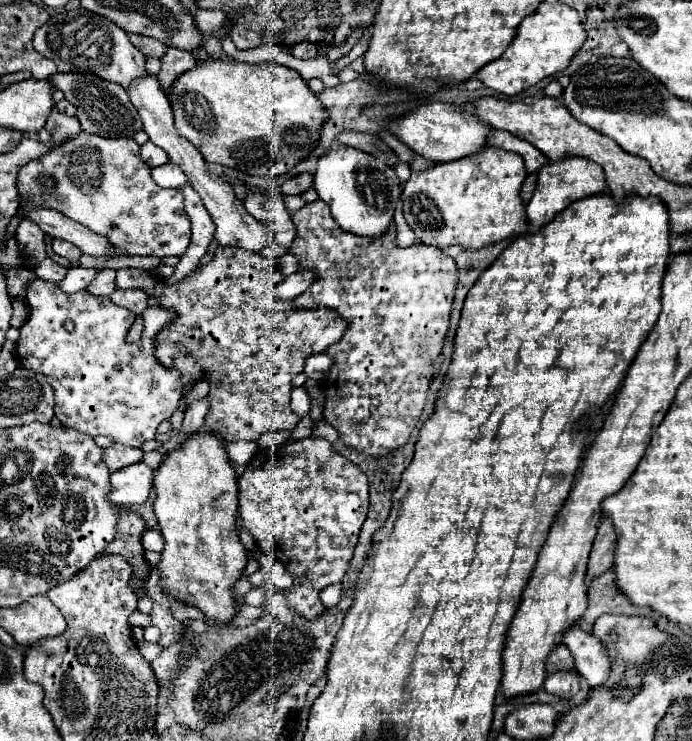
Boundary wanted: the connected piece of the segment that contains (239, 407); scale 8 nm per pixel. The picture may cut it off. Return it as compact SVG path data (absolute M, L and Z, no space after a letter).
M219 246L213 260L199 272L183 278L183 282L167 286L163 280L155 280L147 270L121 268L117 270L117 288L145 288L149 296L157 296L161 306L175 310L175 320L165 326L165 338L157 338L155 356L163 366L177 368L183 376L181 382L189 384L195 378L211 380L211 408L205 416L205 424L219 432L227 442L253 440L257 442L267 432L293 430L299 418L289 408L291 378L303 372L303 358L309 354L325 352L327 346L339 342L345 332L343 318L331 308L295 310L291 302L275 300L275 286L283 280L275 268L277 260L269 260L257 254L247 254L237 246Z

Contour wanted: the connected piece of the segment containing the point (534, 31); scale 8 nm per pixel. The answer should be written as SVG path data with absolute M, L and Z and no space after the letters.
M541 2L537 12L523 18L523 22L517 28L517 36L505 50L505 54L493 60L491 64L485 64L475 74L475 78L481 80L487 88L493 88L505 96L515 96L535 86L539 80L567 68L573 54L581 48L583 42L585 42L585 30L581 26L579 14L573 8L561 2L555 4Z

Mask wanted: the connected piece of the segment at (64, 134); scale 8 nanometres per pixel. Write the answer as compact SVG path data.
M55 106L49 112L45 128L51 132L51 136L55 140L53 146L57 146L57 144L61 144L61 142L65 142L65 140L69 140L69 138L73 138L73 136L77 136L81 132L79 120L55 110Z

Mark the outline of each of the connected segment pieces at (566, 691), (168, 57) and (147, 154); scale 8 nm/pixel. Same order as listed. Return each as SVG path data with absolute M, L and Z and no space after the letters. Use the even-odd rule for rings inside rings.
M559 670L545 678L543 688L545 692L569 698L581 690L581 676L575 670Z
M169 46L167 52L165 52L165 56L161 58L161 70L157 74L159 82L161 82L163 90L165 90L165 94L169 92L171 84L175 82L175 78L179 74L183 74L185 70L191 70L195 64L197 64L197 60L195 60L195 56L191 52Z
M145 142L143 146L141 146L141 158L143 158L143 162L149 166L149 168L155 168L155 166L163 166L163 164L167 164L167 152L163 150L163 148L159 148L159 146L155 146L153 142Z

